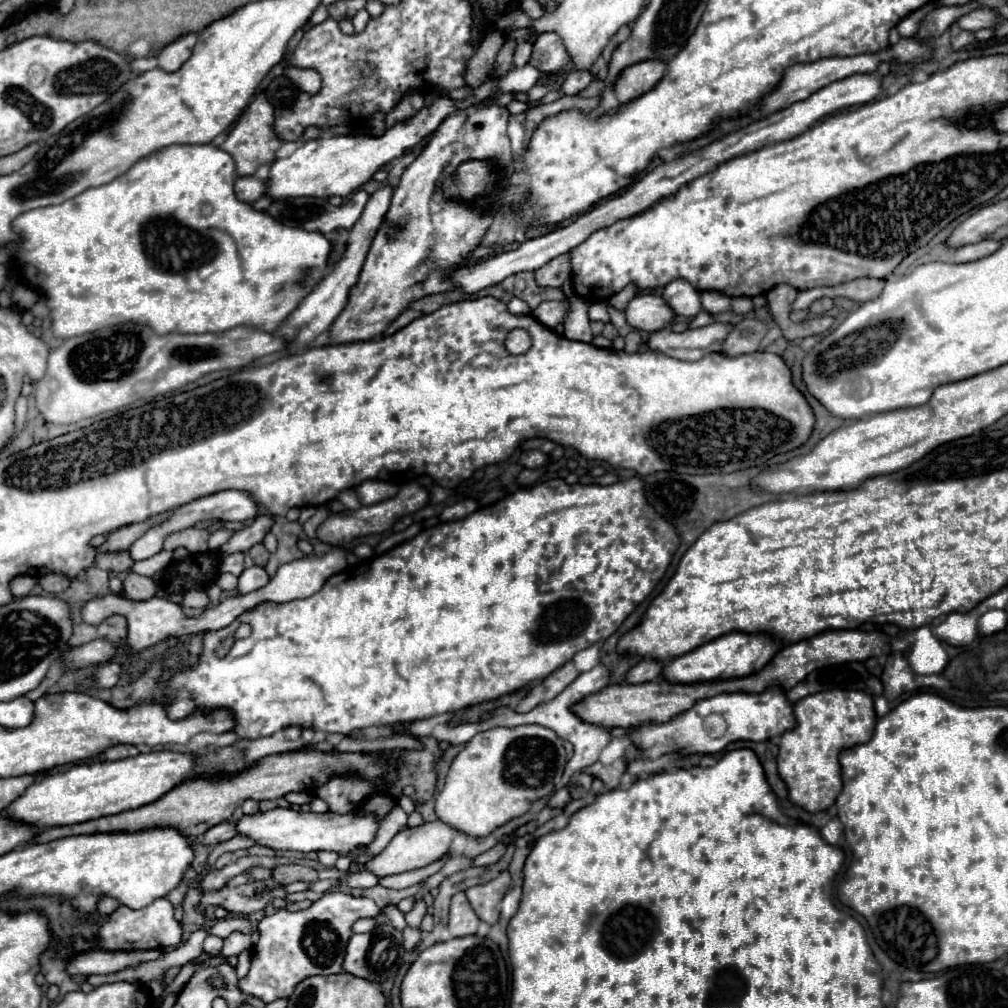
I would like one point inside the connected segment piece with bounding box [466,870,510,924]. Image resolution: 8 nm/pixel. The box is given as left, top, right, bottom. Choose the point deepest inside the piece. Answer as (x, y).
(483, 898)

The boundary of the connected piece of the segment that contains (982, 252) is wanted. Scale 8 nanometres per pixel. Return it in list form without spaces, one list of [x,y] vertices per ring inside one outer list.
[[[982,240],[978,244],[962,246],[954,252],[954,262],[974,262],[974,260],[986,258],[986,256],[994,254],[994,250],[998,250],[998,246],[1000,246],[1000,242],[996,242],[996,240]]]

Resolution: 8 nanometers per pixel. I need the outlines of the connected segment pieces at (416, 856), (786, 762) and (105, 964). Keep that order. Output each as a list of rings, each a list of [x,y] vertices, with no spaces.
[[[442,820],[424,822],[416,828],[404,828],[390,840],[386,850],[382,850],[374,860],[370,860],[366,864],[366,870],[374,872],[376,876],[390,876],[390,874],[400,874],[400,872],[410,872],[410,870],[416,870],[416,868],[424,868],[424,866],[432,864],[434,860],[442,858],[444,854],[448,854],[450,844],[458,834],[460,834],[460,830],[454,830],[454,826],[450,826]]]
[[[826,690],[810,694],[794,704],[796,728],[782,734],[778,752],[778,774],[788,788],[792,804],[822,812],[834,804],[842,790],[838,754],[846,746],[856,746],[872,738],[876,712],[872,696],[860,690]]]
[[[92,950],[74,956],[66,964],[68,974],[84,974],[84,976],[105,975],[118,972],[128,966],[136,966],[144,960],[160,958],[160,950],[138,950],[138,952],[104,952]]]

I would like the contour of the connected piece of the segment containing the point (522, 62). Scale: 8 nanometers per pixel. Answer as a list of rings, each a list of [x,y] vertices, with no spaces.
[[[524,42],[522,46],[518,46],[516,52],[514,52],[514,66],[516,68],[526,66],[528,60],[530,60],[530,54],[532,54],[532,44],[530,42]]]

